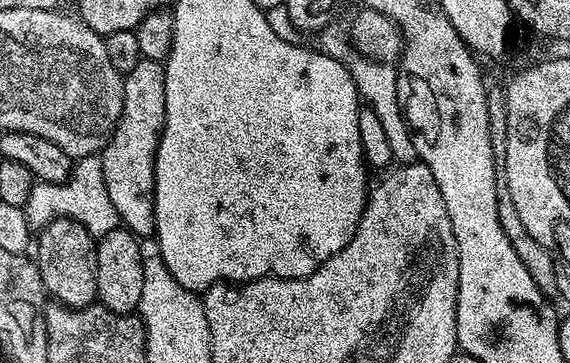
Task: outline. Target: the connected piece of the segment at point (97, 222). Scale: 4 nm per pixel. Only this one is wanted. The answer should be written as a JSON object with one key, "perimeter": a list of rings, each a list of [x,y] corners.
{"perimeter":[[[95,156],[81,157],[74,165],[71,175],[60,184],[37,183],[32,188],[30,198],[25,204],[28,222],[34,228],[47,225],[58,216],[66,216],[80,225],[86,226],[94,237],[105,236],[110,230],[119,227],[117,210],[107,193],[105,175],[102,174],[100,158]]]}

